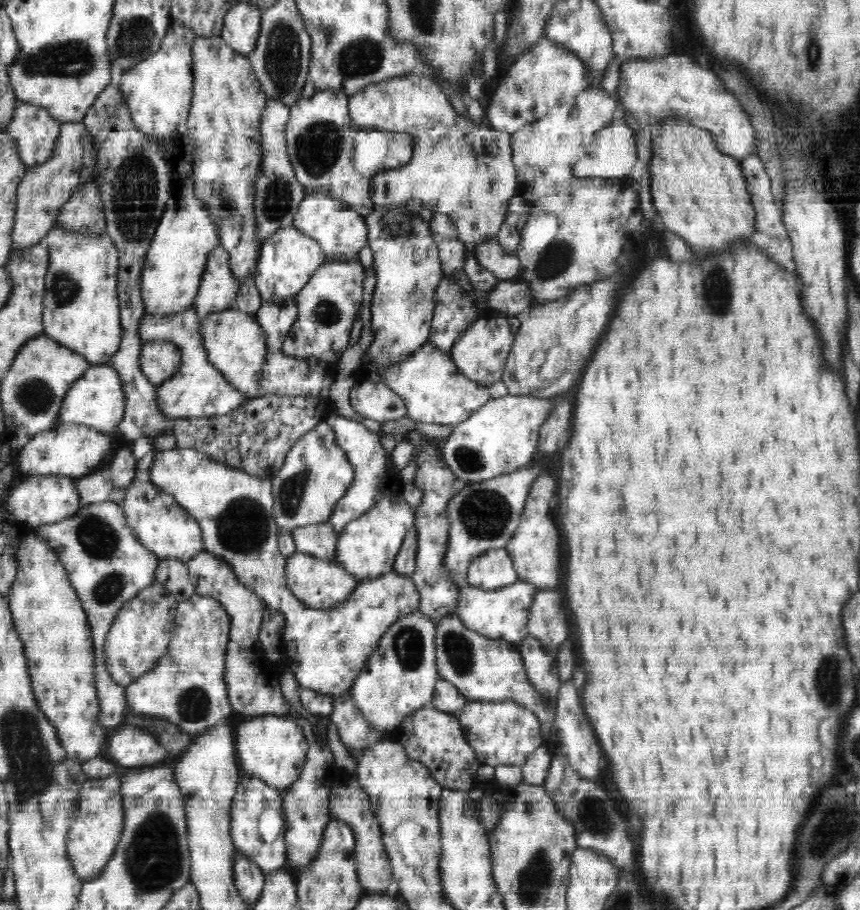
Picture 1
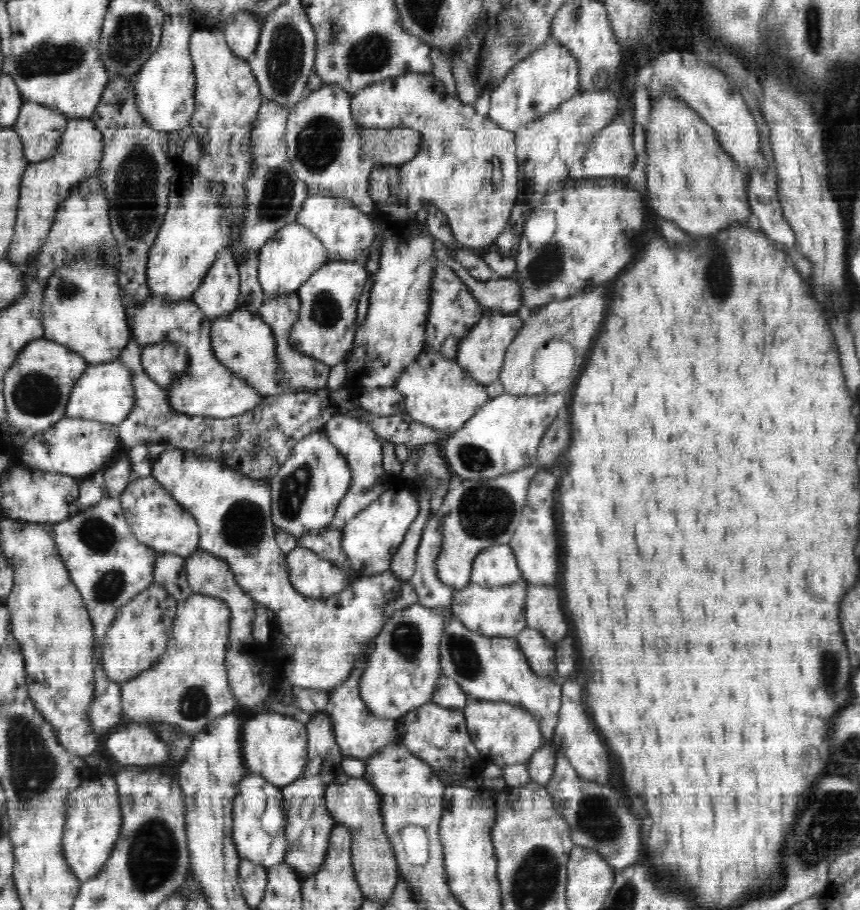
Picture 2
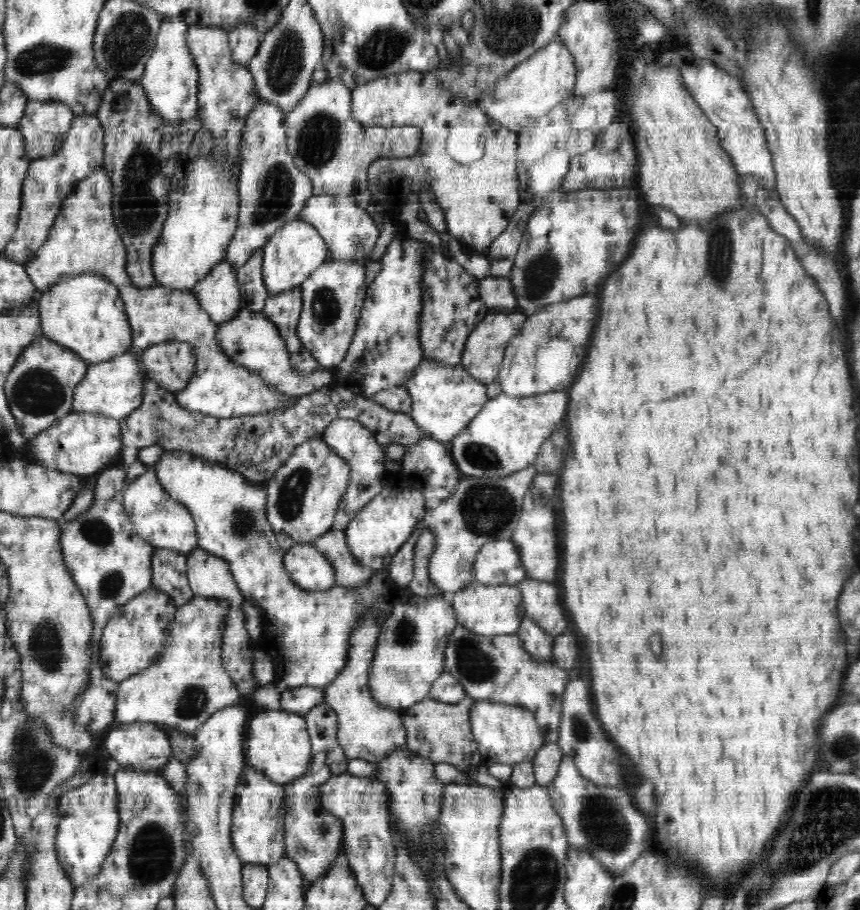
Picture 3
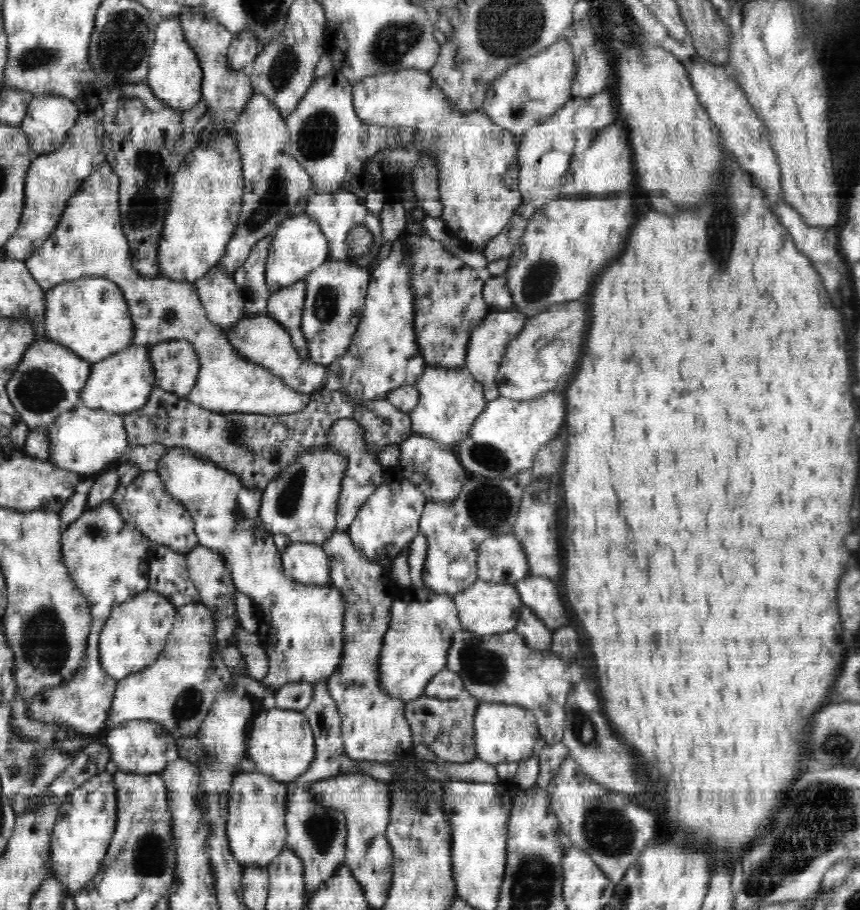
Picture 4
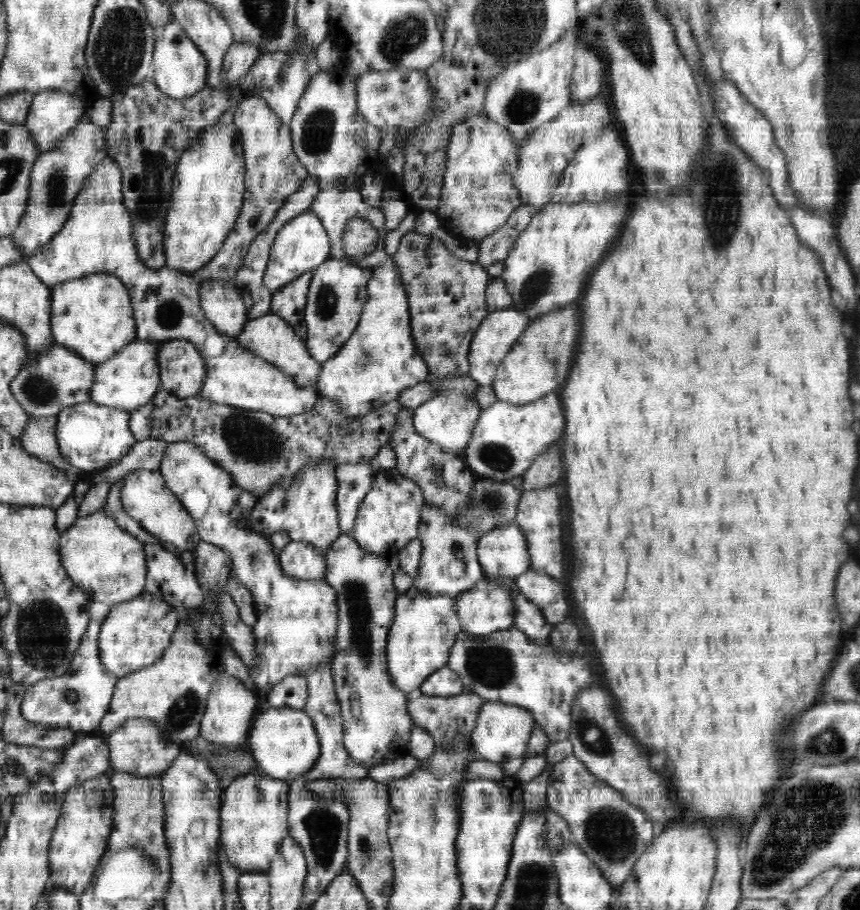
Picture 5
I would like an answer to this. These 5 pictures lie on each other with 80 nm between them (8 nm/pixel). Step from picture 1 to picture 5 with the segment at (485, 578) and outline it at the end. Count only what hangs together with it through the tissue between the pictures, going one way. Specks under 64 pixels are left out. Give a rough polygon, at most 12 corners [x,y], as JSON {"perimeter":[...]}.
{"perimeter":[[515,522],[486,532],[477,555],[489,578],[531,568]]}

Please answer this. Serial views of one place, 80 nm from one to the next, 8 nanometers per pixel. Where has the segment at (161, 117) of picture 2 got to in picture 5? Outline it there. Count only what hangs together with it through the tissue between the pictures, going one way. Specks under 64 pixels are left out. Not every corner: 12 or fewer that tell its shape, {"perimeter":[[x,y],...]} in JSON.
{"perimeter":[[172,17],[153,50],[153,83],[170,98],[207,86],[207,62]]}

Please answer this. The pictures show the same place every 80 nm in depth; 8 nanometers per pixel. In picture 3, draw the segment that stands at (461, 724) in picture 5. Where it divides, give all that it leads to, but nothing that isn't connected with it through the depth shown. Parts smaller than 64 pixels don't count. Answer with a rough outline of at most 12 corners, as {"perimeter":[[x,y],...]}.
{"perimeter":[[468,696],[403,710],[406,749],[463,773],[483,761]]}

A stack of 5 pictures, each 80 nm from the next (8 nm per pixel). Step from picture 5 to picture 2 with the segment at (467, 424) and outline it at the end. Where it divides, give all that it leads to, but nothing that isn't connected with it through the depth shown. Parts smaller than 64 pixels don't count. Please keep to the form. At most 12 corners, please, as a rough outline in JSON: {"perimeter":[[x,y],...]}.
{"perimeter":[[428,348],[393,387],[415,421],[451,435],[486,386]]}

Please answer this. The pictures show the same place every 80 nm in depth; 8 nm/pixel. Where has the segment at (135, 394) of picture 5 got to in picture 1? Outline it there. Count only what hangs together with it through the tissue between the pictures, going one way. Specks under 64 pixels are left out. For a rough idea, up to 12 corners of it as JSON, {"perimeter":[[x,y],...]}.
{"perimeter":[[94,364],[70,387],[58,422],[118,429],[122,379]]}

